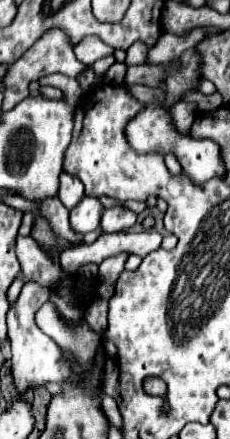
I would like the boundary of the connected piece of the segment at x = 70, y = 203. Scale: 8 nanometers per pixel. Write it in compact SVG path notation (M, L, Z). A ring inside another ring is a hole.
M62 173L62 175L60 175L58 199L60 199L68 209L74 209L82 197L84 197L84 185L82 185L82 181L80 181L78 177L70 175L70 173Z

